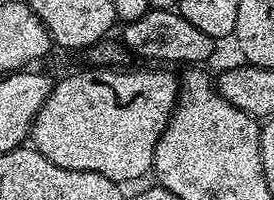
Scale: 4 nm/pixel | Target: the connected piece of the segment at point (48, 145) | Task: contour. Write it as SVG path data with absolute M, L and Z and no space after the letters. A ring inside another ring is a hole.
M86 67L83 73L70 73L63 81L53 82L48 99L44 99L44 105L36 115L30 127L29 144L44 159L56 163L56 167L64 167L72 171L96 171L96 175L104 175L108 179L119 183L126 181L138 181L145 173L149 174L154 168L154 152L156 143L164 131L164 127L170 122L170 117L174 113L174 107L178 100L178 77L175 74L165 73L162 69L134 69L131 73L122 67Z

